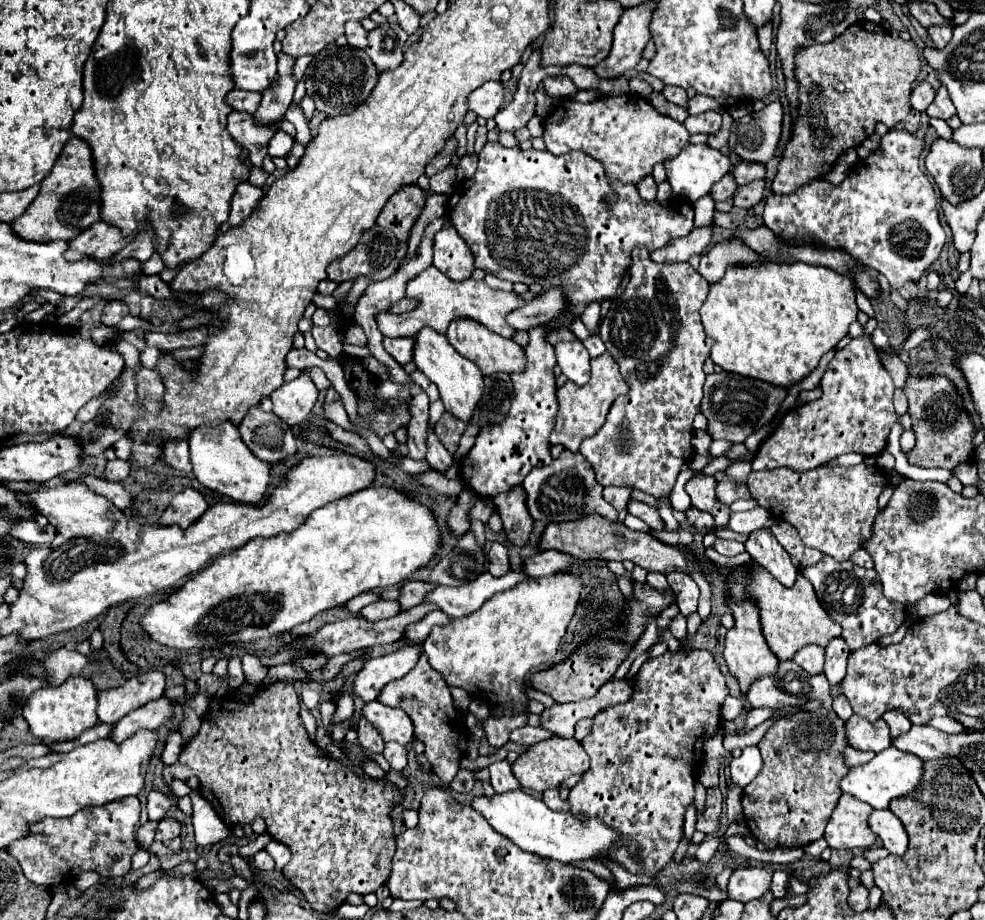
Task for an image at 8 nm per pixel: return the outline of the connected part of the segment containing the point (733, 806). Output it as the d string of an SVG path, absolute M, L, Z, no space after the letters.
M735 782L727 784L727 796L725 796L725 804L727 804L727 818L729 824L735 822L735 814L741 812L741 786Z

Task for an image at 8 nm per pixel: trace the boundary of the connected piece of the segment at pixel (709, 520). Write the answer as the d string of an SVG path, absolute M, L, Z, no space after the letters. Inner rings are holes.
M689 508L685 514L687 514L689 522L693 524L693 528L699 530L701 534L707 534L709 530L715 528L715 524L713 524L713 516L709 516L709 514L705 514L705 512L697 512L695 508Z

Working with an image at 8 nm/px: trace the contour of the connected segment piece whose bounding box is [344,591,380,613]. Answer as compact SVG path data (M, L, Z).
M369 591L369 592L364 592L358 596L356 596L355 598L352 598L349 602L347 602L347 604L345 604L345 608L347 608L348 612L351 613L359 613L361 611L361 609L373 602L375 602L376 600L380 599L380 595L377 594L373 594L373 592Z

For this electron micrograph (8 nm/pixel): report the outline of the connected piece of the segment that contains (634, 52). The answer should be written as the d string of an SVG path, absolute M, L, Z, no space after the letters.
M641 4L621 14L609 56L601 64L593 66L593 72L599 78L619 78L627 70L633 70L637 66L645 44L651 40L649 36L651 14L653 4Z

